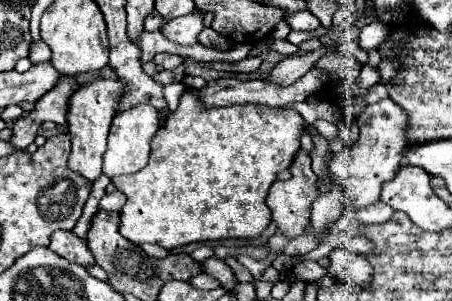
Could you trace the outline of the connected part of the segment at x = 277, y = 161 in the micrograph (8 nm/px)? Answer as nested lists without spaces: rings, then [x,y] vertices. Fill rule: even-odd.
[[[186,90],[180,98],[178,110],[174,114],[170,114],[170,118],[166,120],[164,130],[158,130],[156,136],[152,138],[152,152],[150,152],[148,164],[142,170],[138,170],[136,174],[124,174],[124,176],[116,176],[112,180],[120,192],[126,192],[126,204],[122,208],[122,218],[120,218],[122,236],[134,244],[150,242],[150,244],[158,244],[166,250],[174,250],[174,248],[186,246],[190,242],[208,242],[208,240],[222,240],[222,238],[246,238],[246,240],[258,238],[262,234],[262,230],[270,224],[270,208],[266,206],[268,190],[274,184],[276,174],[290,168],[290,164],[294,162],[294,158],[300,150],[300,136],[302,136],[304,128],[306,128],[306,124],[296,110],[268,108],[268,106],[258,106],[258,104],[244,104],[244,106],[240,104],[240,106],[204,110],[204,108],[200,108],[200,102],[196,100],[196,96],[192,96],[192,90]]]

